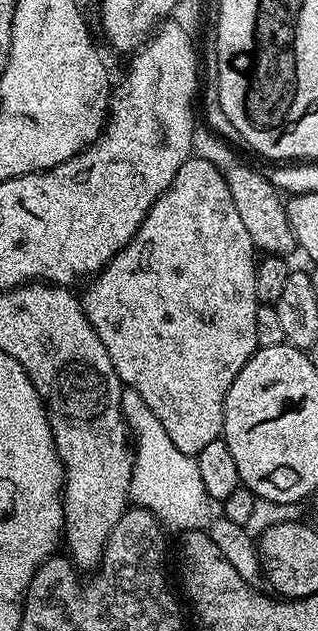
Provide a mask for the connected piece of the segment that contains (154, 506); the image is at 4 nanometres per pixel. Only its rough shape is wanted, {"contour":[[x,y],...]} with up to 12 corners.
{"contour":[[123,390],[133,433],[130,503],[176,534],[200,527],[195,457],[141,394]]}

